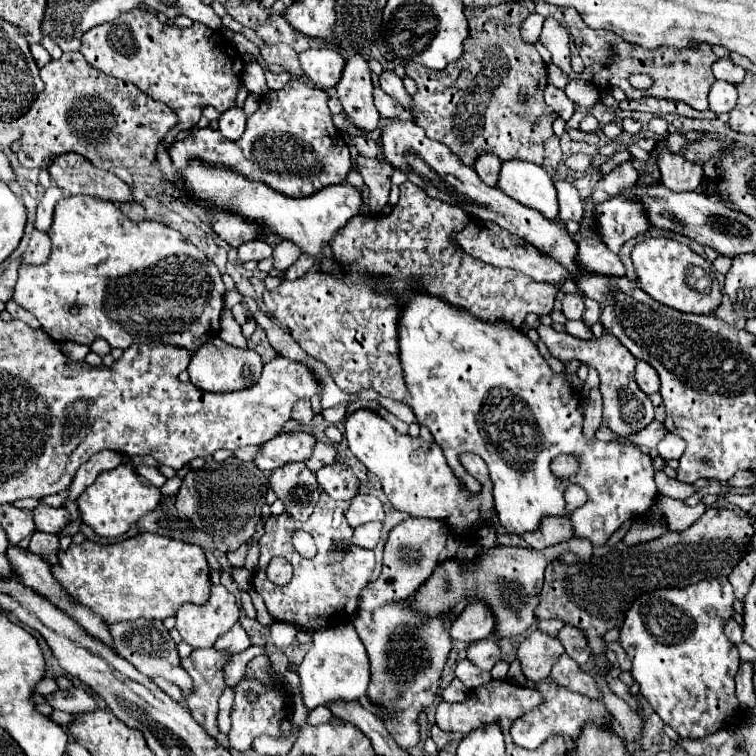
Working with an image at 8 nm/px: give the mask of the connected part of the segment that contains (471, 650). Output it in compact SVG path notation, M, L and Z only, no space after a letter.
M484 639L484 641L476 641L468 647L466 657L480 667L482 671L490 671L498 661L502 661L502 651L500 645L492 639Z

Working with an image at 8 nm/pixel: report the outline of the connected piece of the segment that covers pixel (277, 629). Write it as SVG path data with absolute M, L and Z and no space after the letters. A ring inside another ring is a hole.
M274 622L270 627L271 640L279 648L290 646L296 638L297 628L284 622Z

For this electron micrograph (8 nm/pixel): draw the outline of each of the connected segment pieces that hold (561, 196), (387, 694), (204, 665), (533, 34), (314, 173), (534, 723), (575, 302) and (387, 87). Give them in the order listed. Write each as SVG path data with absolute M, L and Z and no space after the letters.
M556 181L556 191L558 191L558 203L560 203L560 219L562 221L568 221L568 219L574 219L574 221L582 221L584 217L584 203L580 199L580 193L578 189L568 183L568 181Z
M400 601L378 607L376 611L360 609L352 621L354 627L358 627L356 631L366 645L370 657L372 679L366 695L372 703L384 705L390 711L398 711L396 719L384 723L396 743L404 749L414 747L418 743L416 717L426 705L434 701L438 679L452 647L452 639L444 629L446 617L448 615L442 615L438 619L426 619L422 615L416 615L406 605L406 601Z
M210 647L210 649L198 649L198 651L194 649L190 653L190 657L186 657L186 659L180 661L180 665L184 665L184 671L192 677L192 685L194 685L192 695L186 699L186 705L190 709L190 715L214 739L218 737L218 721L216 721L216 717L218 717L218 697L226 689L226 683L224 683L224 665L230 659L232 659L232 655L228 655L224 651L216 651L214 647Z
M532 13L532 15L522 23L522 37L524 37L524 41L528 41L528 43L538 41L542 23L544 23L544 17L538 15L538 13Z
M292 79L284 89L270 91L260 101L254 115L248 117L246 131L238 141L228 141L210 127L192 137L192 145L172 145L170 157L176 171L182 171L190 157L230 167L254 181L262 181L274 191L290 197L306 197L326 185L342 183L350 171L350 153L338 129L332 127L332 115L326 105L328 93Z
M544 679L544 681L538 683L538 691L542 693L544 703L540 707L532 709L528 715L522 715L520 719L516 719L514 725L512 725L512 729L510 729L510 735L512 735L514 743L520 745L520 747L524 747L524 749L536 749L536 747L540 747L554 733L560 733L560 735L564 735L568 739L576 739L578 733L580 733L580 727L586 721L592 721L592 723L598 723L598 725L610 721L610 713L604 707L604 703L588 699L588 697L584 697L580 693L572 693L572 691L564 689L564 687L552 685L552 683L548 683L548 679Z
M566 295L562 313L566 315L566 319L582 319L582 313L584 313L582 299L578 295Z
M382 71L378 79L380 79L380 89L382 89L382 91L386 91L388 95L392 95L402 107L410 109L412 99L410 99L410 95L404 91L402 79L400 79L396 73L392 73L392 71Z

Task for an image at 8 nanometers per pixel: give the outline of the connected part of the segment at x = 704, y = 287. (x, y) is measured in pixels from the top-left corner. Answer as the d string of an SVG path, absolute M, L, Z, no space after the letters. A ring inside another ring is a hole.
M648 237L634 245L632 263L638 275L636 283L640 285L640 289L662 305L668 305L682 313L700 315L710 315L720 305L722 295L710 263L680 241L666 237Z

